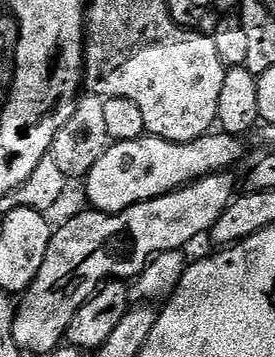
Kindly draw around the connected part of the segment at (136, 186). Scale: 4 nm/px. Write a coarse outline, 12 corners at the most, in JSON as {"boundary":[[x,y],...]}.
{"boundary":[[244,137],[113,142],[83,179],[118,214],[228,171]]}

